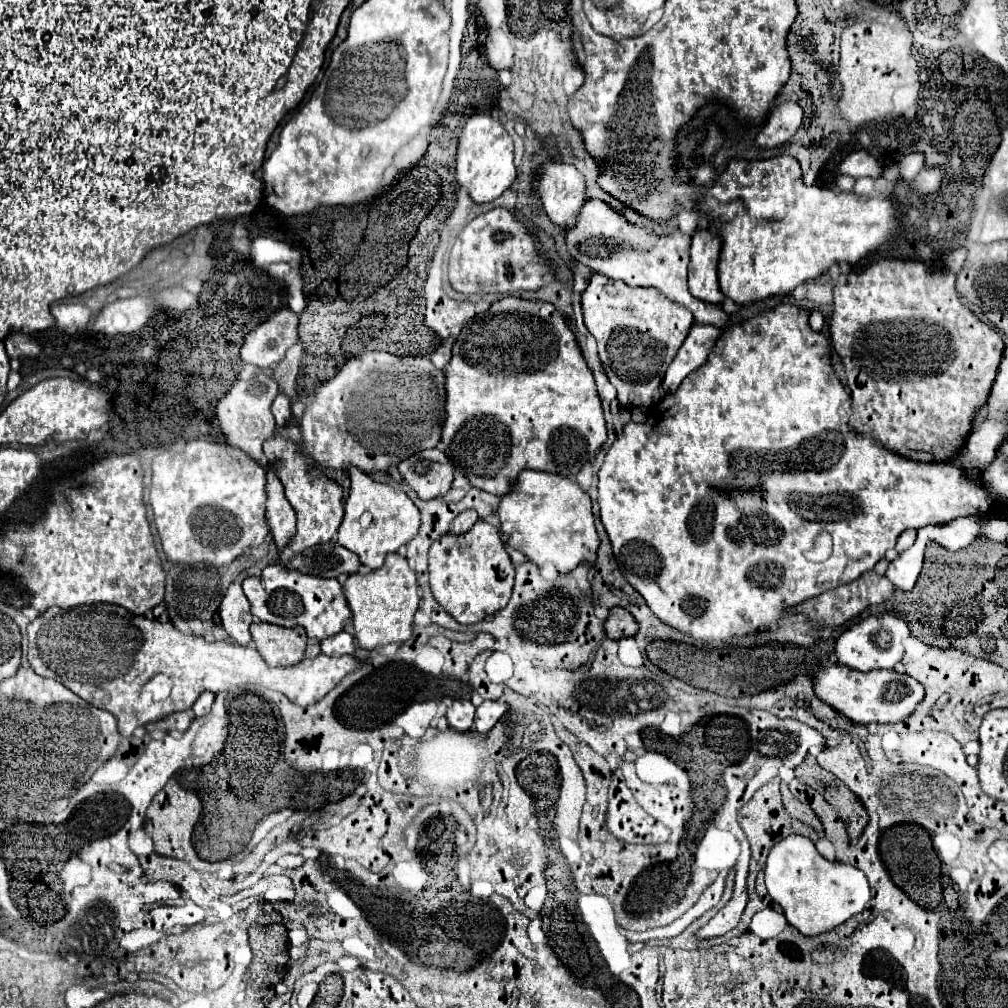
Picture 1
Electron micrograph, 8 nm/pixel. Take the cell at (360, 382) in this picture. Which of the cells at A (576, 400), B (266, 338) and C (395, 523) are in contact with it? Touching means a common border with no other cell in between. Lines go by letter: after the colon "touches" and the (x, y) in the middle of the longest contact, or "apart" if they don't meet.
A: touches (444, 406)
B: apart
C: touches (358, 468)

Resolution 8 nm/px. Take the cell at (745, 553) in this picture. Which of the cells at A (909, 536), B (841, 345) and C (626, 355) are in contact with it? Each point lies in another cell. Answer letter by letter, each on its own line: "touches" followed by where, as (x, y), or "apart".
A: touches (902, 532)
B: touches (888, 447)
C: touches (657, 402)

